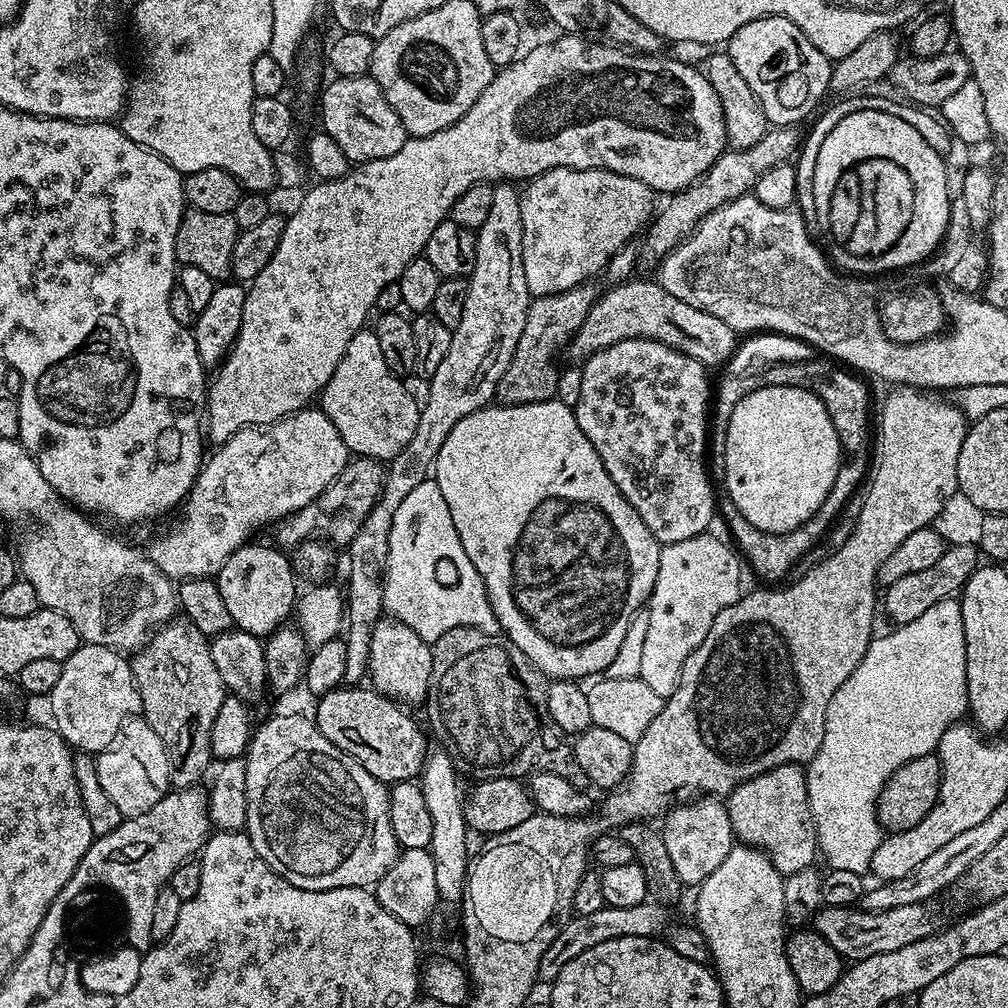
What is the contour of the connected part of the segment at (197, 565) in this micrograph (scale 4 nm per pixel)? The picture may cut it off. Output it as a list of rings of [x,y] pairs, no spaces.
[[[309,406],[301,408],[299,412],[293,412],[291,416],[284,416],[281,420],[267,426],[249,426],[241,428],[235,432],[227,440],[226,443],[219,445],[215,449],[216,453],[209,455],[203,461],[200,474],[196,477],[196,483],[193,484],[191,492],[188,493],[183,501],[182,509],[184,513],[180,516],[180,521],[173,526],[169,532],[164,532],[149,548],[146,548],[146,555],[150,562],[154,562],[154,566],[158,566],[158,570],[162,570],[162,574],[166,574],[168,579],[173,582],[183,582],[185,580],[207,580],[215,578],[222,570],[222,566],[226,566],[226,558],[230,558],[230,554],[234,554],[234,550],[238,550],[243,544],[249,543],[253,539],[252,536],[259,528],[269,525],[275,526],[280,521],[285,520],[290,514],[294,514],[298,510],[302,510],[310,502],[314,502],[325,492],[329,486],[338,478],[338,474],[342,474],[342,470],[350,462],[350,453],[343,442],[342,437],[338,434],[338,430],[334,428],[334,423],[327,417],[320,407]]]

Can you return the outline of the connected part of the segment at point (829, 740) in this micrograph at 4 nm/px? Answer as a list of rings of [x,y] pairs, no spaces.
[[[959,599],[942,600],[931,606],[930,610],[926,610],[924,614],[919,615],[912,622],[906,622],[893,627],[891,630],[893,632],[889,636],[877,635],[873,639],[872,645],[868,647],[862,658],[862,662],[858,662],[854,674],[850,678],[846,678],[846,682],[842,682],[842,686],[838,686],[838,694],[834,694],[834,698],[830,698],[830,706],[826,710],[826,730],[822,734],[822,746],[818,746],[818,754],[814,754],[814,758],[808,761],[806,765],[808,801],[810,802],[812,817],[816,823],[816,846],[822,860],[828,863],[827,867],[831,870],[854,870],[864,874],[871,869],[874,850],[878,850],[882,839],[882,827],[877,816],[877,804],[884,784],[904,763],[935,753],[944,731],[950,725],[957,723],[963,717],[960,715],[965,715],[966,712],[966,697],[964,695],[966,690],[966,642],[964,641]]]

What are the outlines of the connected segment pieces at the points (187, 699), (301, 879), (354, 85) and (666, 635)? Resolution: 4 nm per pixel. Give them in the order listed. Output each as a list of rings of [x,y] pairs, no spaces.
[[[173,618],[131,657],[130,663],[140,695],[142,718],[151,726],[154,734],[162,738],[168,751],[171,787],[179,790],[199,785],[208,763],[213,763],[214,760],[210,746],[210,730],[214,730],[214,718],[218,718],[218,710],[226,695],[222,674],[218,674],[218,669],[214,667],[214,658],[210,658],[209,637],[204,636],[202,630],[194,626],[194,622],[186,618]]]
[[[272,716],[265,722],[264,728],[257,727],[252,733],[252,739],[246,749],[248,762],[248,777],[246,778],[246,806],[248,818],[246,831],[250,842],[254,842],[254,850],[268,865],[286,882],[298,886],[302,890],[311,892],[329,892],[335,888],[368,888],[374,886],[394,866],[398,855],[398,845],[394,838],[394,826],[390,826],[390,802],[388,801],[389,789],[378,778],[361,766],[350,754],[338,750],[330,738],[326,738],[316,729],[315,719],[304,716]]]
[[[371,75],[336,76],[329,84],[327,81],[323,85],[318,96],[319,100],[320,120],[324,123],[321,124],[323,131],[328,132],[330,138],[334,142],[338,142],[338,146],[342,146],[342,154],[346,154],[346,158],[350,162],[390,158],[390,154],[398,154],[398,150],[402,150],[402,146],[410,138],[407,130],[402,126],[402,118],[398,118],[398,114],[394,114],[394,106],[390,106],[390,102],[386,102],[378,82],[374,82]]]
[[[709,532],[663,545],[660,549],[658,577],[646,605],[650,621],[645,645],[642,646],[639,678],[653,692],[667,699],[680,685],[686,658],[706,638],[714,618],[740,598],[736,560],[722,544],[712,540]]]

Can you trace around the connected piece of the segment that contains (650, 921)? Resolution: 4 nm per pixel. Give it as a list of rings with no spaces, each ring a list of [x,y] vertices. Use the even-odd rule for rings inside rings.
[[[645,902],[638,906],[614,906],[613,908],[606,906],[602,910],[594,910],[594,914],[573,915],[557,931],[554,942],[550,944],[546,954],[540,959],[539,979],[545,980],[545,982],[555,980],[556,975],[562,970],[562,966],[566,966],[566,962],[570,962],[570,958],[578,958],[578,954],[582,954],[582,950],[590,950],[590,946],[599,946],[601,942],[610,942],[610,938],[659,937],[660,931],[668,924],[668,912],[669,909],[659,902]]]

